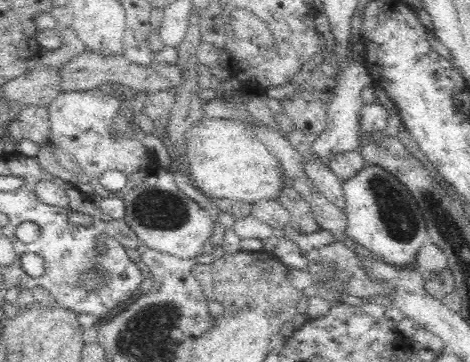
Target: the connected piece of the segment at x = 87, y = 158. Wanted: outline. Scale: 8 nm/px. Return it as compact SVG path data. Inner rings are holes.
M99 87L86 91L61 91L47 106L51 128L48 145L59 147L71 154L81 166L82 174L87 180L87 190L105 198L123 198L131 189L139 186L143 179L147 179L161 167L153 152L141 141L126 135L121 138L110 135L113 117L117 116L122 107L121 100L100 90ZM108 170L119 170L127 176L127 186L123 190L107 192L100 186L99 178Z

